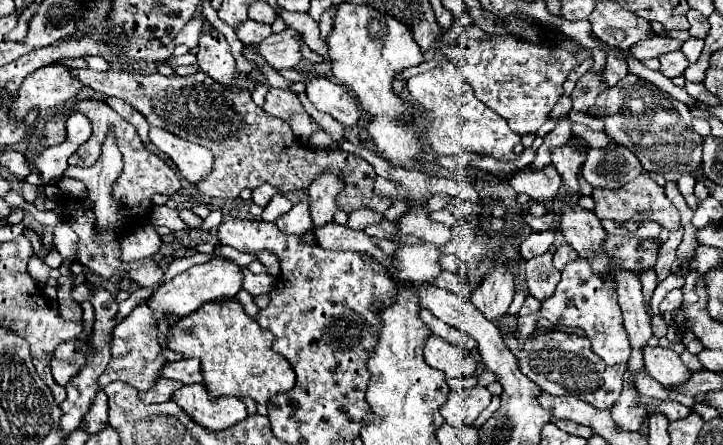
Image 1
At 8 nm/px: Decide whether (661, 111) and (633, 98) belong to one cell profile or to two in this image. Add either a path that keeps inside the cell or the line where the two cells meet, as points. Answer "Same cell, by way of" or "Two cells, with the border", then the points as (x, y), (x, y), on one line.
Same cell, by way of (636, 94)

